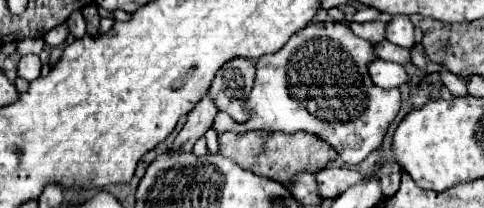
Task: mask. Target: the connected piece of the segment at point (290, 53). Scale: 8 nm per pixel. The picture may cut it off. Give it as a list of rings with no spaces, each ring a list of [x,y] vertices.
[[[332,21],[310,23],[308,27],[300,29],[300,33],[292,35],[278,53],[264,55],[256,61],[256,81],[248,99],[252,119],[240,125],[230,117],[218,115],[214,119],[214,129],[216,133],[226,133],[230,131],[232,125],[232,131],[236,133],[246,133],[256,129],[286,131],[286,133],[306,131],[330,143],[344,163],[358,165],[382,145],[388,125],[394,121],[401,107],[401,94],[398,88],[376,87],[368,77],[368,61],[372,59],[376,59],[372,43],[356,37],[346,23],[332,23]]]

